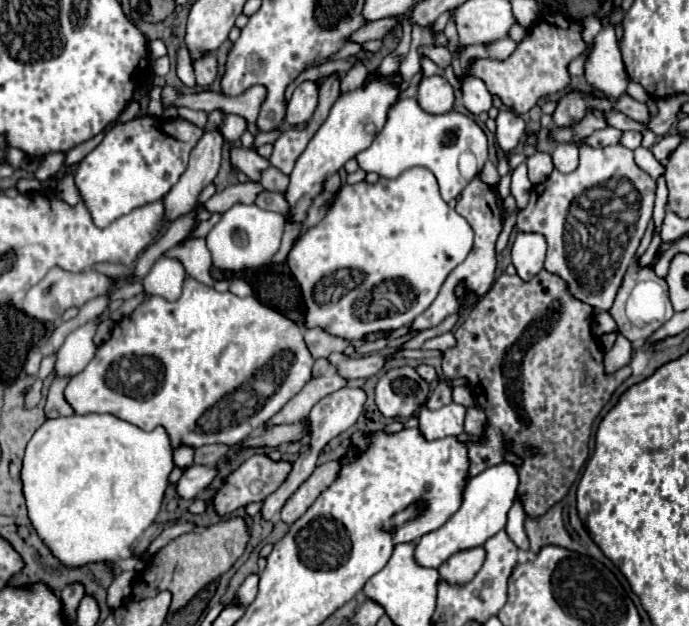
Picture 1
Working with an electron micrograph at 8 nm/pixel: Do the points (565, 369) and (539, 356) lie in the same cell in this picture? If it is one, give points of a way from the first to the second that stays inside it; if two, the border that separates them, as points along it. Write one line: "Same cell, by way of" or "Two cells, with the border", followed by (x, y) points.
Same cell, by way of (548, 349)

